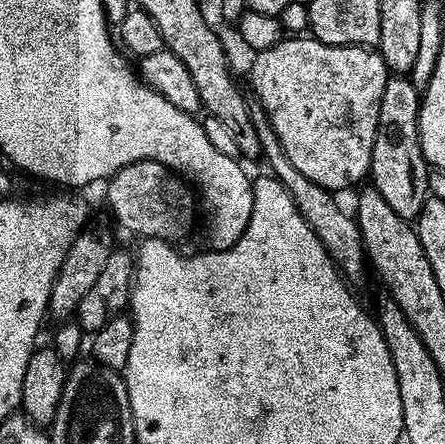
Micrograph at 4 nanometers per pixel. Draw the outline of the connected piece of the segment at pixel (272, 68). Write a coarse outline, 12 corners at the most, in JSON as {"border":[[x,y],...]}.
{"border":[[283,38],[253,95],[304,178],[370,170],[388,69],[370,46]]}

